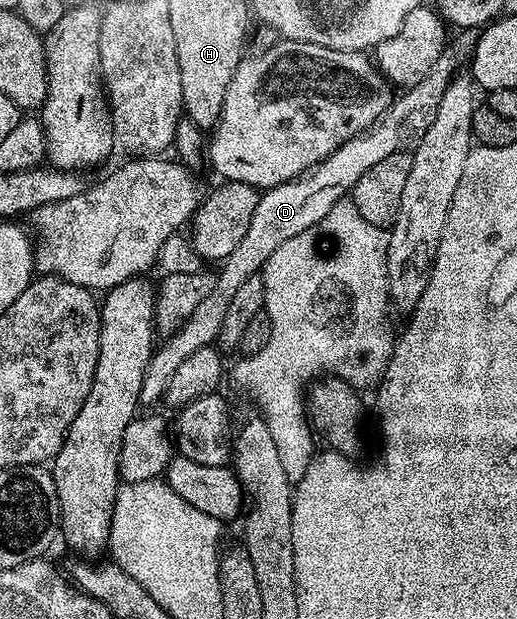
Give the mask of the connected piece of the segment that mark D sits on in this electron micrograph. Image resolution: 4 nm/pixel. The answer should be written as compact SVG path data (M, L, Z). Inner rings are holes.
M444 62L435 64L431 73L412 89L406 90L402 94L405 96L402 99L400 96L369 131L360 135L358 139L347 141L331 157L325 159L320 166L314 167L304 177L298 177L292 183L280 183L277 187L270 187L260 192L261 200L259 205L255 207L255 217L251 217L251 226L247 229L247 234L243 236L243 241L239 241L239 245L235 245L235 253L231 253L223 261L222 267L225 268L216 272L218 280L211 295L199 303L195 313L182 325L180 330L166 338L162 347L160 344L154 350L153 357L149 360L147 369L143 373L140 402L142 408L152 408L149 407L152 403L158 402L160 404L164 400L167 385L171 385L171 377L179 370L179 365L183 365L183 361L187 361L187 357L191 357L191 353L195 353L195 349L211 347L218 342L223 317L227 317L227 309L231 305L231 301L235 301L235 293L239 293L239 289L243 289L247 277L260 272L261 268L265 266L267 257L271 257L271 253L275 253L275 249L279 249L279 245L283 245L283 241L291 241L291 237L299 237L299 233L303 233L314 227L319 221L323 221L323 217L327 217L327 213L331 213L333 206L342 202L352 192L353 186L359 181L359 177L363 177L363 173L367 173L367 169L379 165L379 161L391 157L391 153L403 153L404 151L411 153L419 145L419 141L423 141L423 135L427 133L427 129L431 129L431 121L435 121L435 113L439 113L439 101L451 78L451 71L448 71L445 66Z

